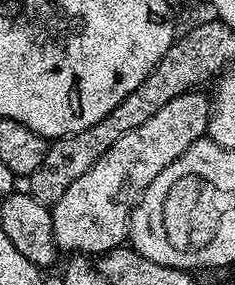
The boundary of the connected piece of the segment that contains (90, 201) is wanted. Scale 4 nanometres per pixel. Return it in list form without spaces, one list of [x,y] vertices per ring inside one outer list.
[[[199,90],[187,91],[174,97],[154,117],[138,129],[130,129],[126,137],[114,141],[102,157],[78,181],[62,193],[57,203],[51,204],[52,239],[61,252],[81,253],[86,257],[99,257],[113,251],[128,239],[128,222],[140,194],[174,161],[186,153],[194,141],[205,138],[210,118],[210,99]]]

